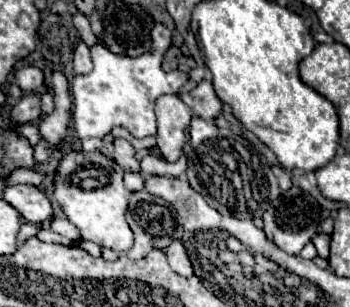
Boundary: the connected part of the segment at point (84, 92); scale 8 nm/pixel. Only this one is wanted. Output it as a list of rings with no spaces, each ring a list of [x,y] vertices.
[[[159,24],[153,30],[153,48],[151,54],[143,54],[139,58],[119,58],[111,54],[105,46],[95,44],[91,48],[93,56],[93,70],[89,74],[79,74],[71,82],[71,92],[75,98],[73,110],[73,124],[75,134],[83,138],[105,138],[115,126],[127,128],[135,138],[155,136],[155,100],[163,94],[179,92],[179,88],[187,82],[187,74],[173,70],[163,72],[161,60],[163,54],[171,46],[171,32]]]

